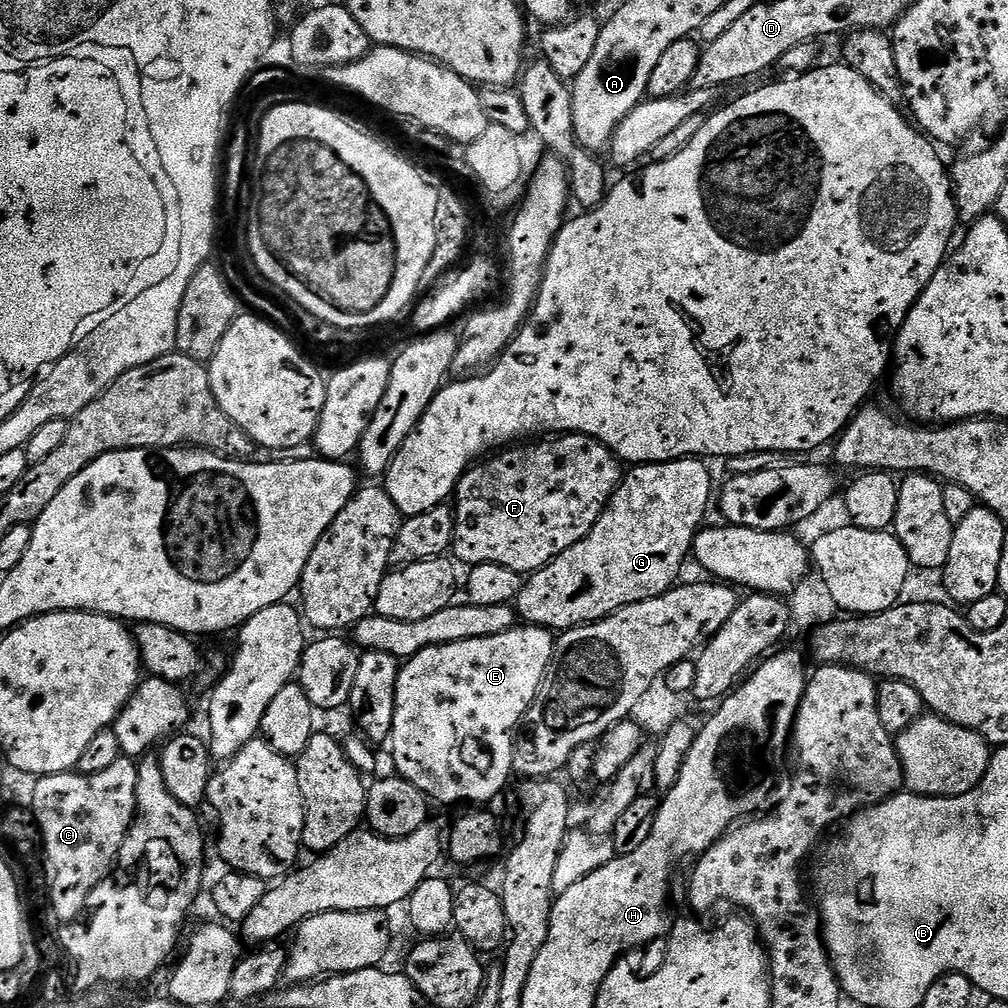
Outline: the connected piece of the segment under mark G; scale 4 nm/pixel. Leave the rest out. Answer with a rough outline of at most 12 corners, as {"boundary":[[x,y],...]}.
{"boundary":[[700,458],[629,467],[525,579],[528,626],[664,595],[714,500]]}

